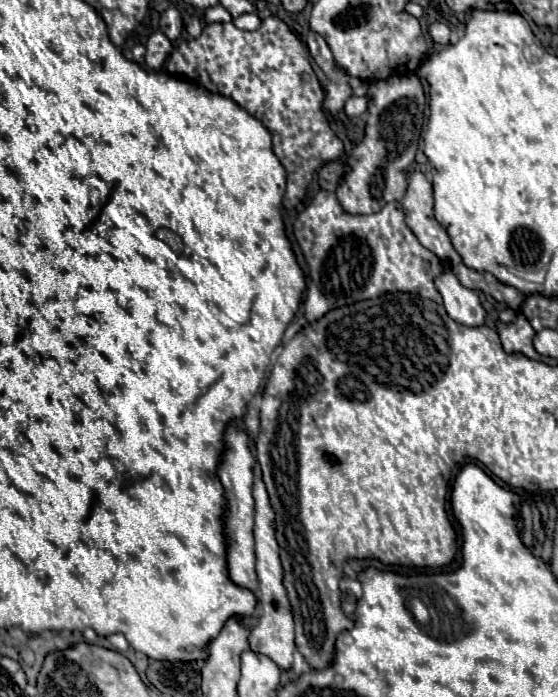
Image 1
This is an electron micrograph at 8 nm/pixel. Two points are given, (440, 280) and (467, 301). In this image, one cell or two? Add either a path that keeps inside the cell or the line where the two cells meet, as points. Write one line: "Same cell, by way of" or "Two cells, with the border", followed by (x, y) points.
Same cell, by way of (454, 287)

